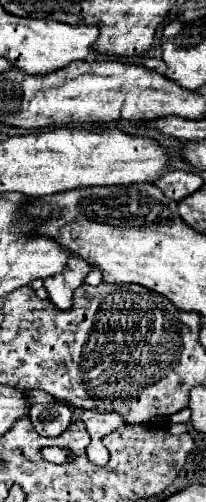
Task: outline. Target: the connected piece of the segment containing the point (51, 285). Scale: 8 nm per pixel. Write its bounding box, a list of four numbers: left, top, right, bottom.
[43,257,91,311]

